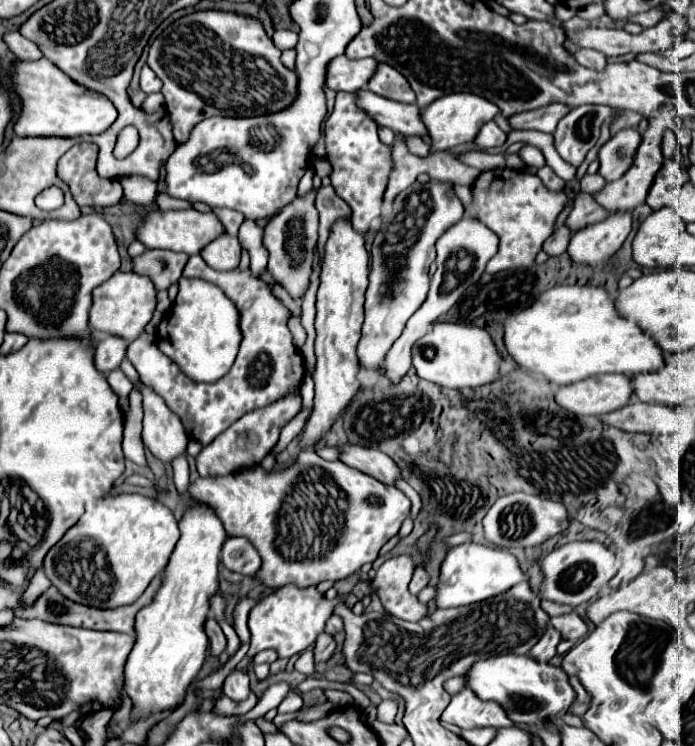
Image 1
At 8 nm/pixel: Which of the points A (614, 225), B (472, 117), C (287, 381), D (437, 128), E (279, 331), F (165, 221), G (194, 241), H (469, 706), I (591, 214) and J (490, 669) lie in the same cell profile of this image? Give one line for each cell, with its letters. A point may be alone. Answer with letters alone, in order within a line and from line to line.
A
B D
C E
F G
H
I
J

